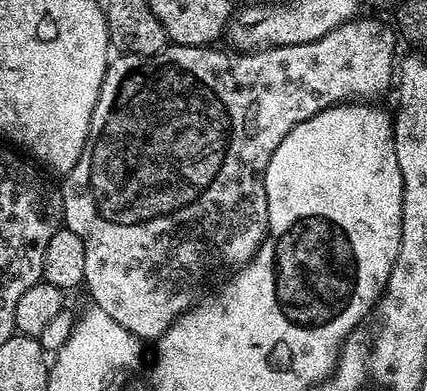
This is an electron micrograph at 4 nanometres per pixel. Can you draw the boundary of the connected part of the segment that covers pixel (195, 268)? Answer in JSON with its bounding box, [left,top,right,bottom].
[60,18,398,341]

